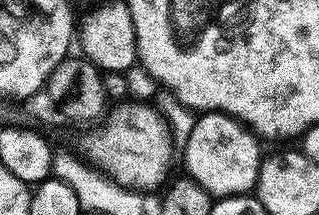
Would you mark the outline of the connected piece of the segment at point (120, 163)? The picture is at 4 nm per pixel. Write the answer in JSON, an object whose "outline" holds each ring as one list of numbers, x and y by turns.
{"outline":[[126,102,115,103,118,105,113,105,97,126,83,131,86,133,82,136,81,155,87,164,99,168,120,186,143,194,149,193,149,188,161,189,171,175,170,163,176,160,176,141,170,123,153,103,122,103]]}

